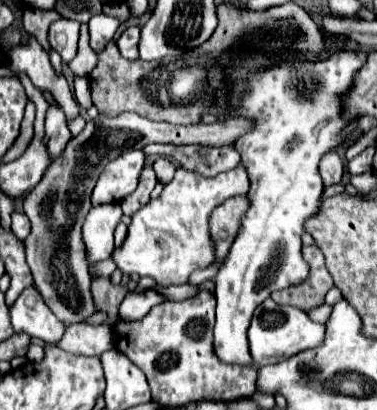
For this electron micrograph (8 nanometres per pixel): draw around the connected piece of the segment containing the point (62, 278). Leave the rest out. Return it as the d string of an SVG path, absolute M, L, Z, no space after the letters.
M120 113L118 117L102 117L88 121L80 135L72 137L60 159L54 159L42 181L28 193L24 199L24 213L32 223L32 233L26 237L26 261L34 277L34 285L44 297L46 305L54 311L64 327L84 323L90 315L96 313L90 293L90 275L88 263L84 259L84 245L80 237L82 223L90 211L92 187L98 181L98 175L104 171L106 163L130 149L142 149L148 143L202 143L202 145L224 145L232 143L236 137L248 131L248 121L244 119L220 119L216 123L196 123L196 125L170 125L156 123L136 113Z

